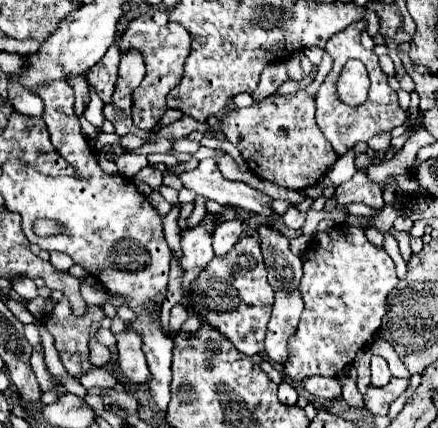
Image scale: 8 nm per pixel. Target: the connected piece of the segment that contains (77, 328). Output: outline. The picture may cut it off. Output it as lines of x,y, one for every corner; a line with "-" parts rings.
60,299
54,309
42,317
42,325
46,325
48,333
54,337
56,351
60,361
64,363
68,375
78,377
86,373
92,365
88,363
88,339
90,339
90,325
104,317
100,307
88,307
84,317
76,317
70,311
68,299

